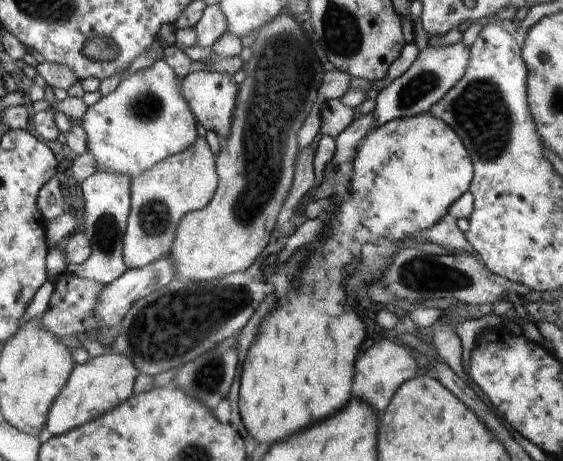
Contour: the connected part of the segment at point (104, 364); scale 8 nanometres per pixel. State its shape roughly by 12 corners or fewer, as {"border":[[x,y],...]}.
{"border":[[131,359],[74,364],[44,425],[63,435],[134,394]]}

